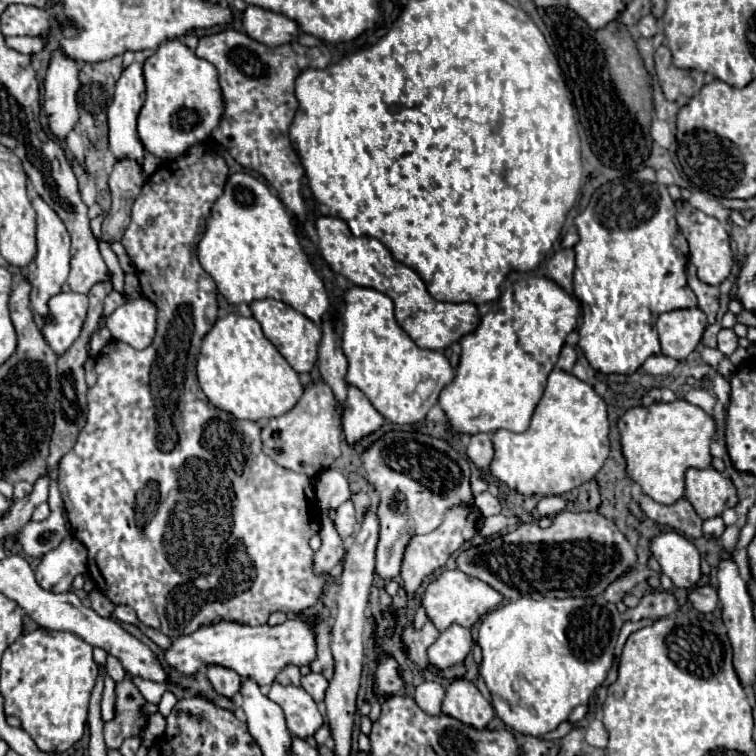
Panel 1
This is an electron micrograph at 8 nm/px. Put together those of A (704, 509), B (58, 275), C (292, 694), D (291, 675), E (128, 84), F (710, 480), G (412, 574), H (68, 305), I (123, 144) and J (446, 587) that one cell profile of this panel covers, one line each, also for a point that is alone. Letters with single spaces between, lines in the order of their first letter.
A F
B
C
D
E I
G
H
J

